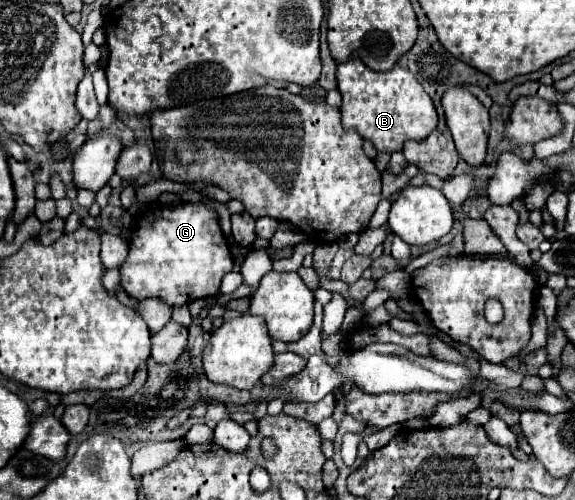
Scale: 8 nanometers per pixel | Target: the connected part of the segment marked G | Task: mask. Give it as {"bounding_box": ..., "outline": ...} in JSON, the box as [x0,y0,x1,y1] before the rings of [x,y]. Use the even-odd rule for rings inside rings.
{"bounding_box":[122,203,232,305],"outline":[[[204,203],[178,207],[148,205],[128,239],[130,253],[122,273],[122,289],[134,299],[160,297],[168,305],[184,305],[216,295],[220,281],[232,271],[232,257],[218,225],[218,215]]]}

